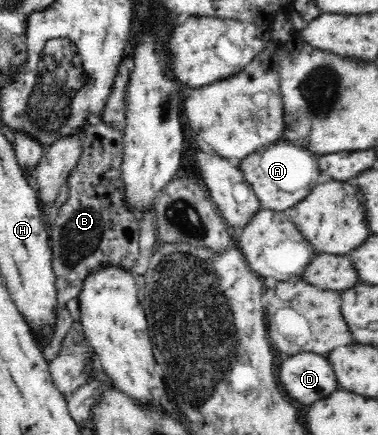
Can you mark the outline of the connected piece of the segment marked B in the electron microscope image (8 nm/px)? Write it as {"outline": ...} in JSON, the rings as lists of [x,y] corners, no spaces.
{"outline":[[[101,119],[87,126],[86,137],[82,141],[82,153],[78,163],[67,177],[69,197],[59,207],[55,226],[51,229],[50,242],[53,254],[53,269],[56,275],[56,288],[58,288],[59,309],[65,309],[67,302],[80,296],[84,281],[94,276],[103,268],[112,266],[122,268],[128,272],[134,269],[140,257],[139,237],[141,213],[132,210],[126,194],[126,184],[122,180],[123,162],[123,128],[122,126],[108,125]]]}

